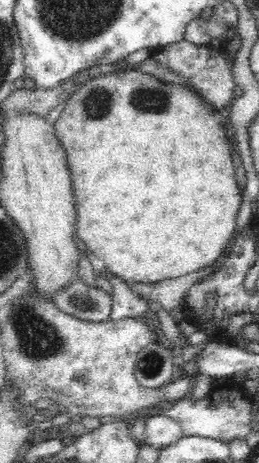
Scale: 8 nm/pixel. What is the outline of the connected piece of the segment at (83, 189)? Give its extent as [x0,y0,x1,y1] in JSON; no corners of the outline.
[54,68,243,284]

